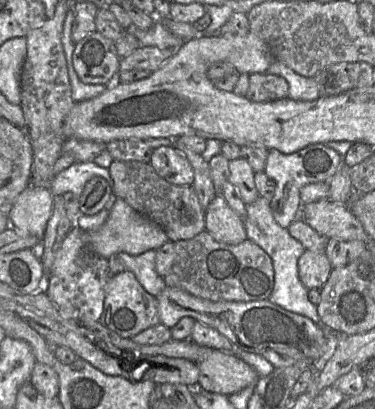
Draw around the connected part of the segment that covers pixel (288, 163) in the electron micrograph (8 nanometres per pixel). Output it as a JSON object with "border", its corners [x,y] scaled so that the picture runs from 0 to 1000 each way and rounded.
{"border":[[[853,350],[827,352],[776,377],[755,377],[736,364],[715,367],[704,421],[733,445],[731,479],[720,491],[733,540],[749,555],[768,557],[803,518],[803,460],[827,447],[867,445],[896,423],[912,401],[909,379]]]}

